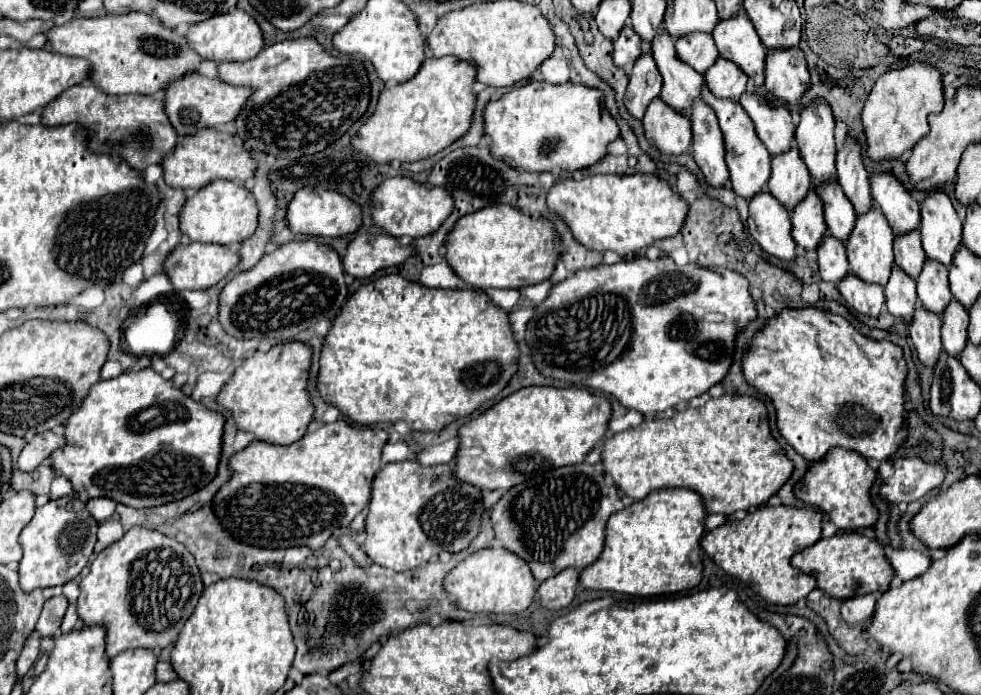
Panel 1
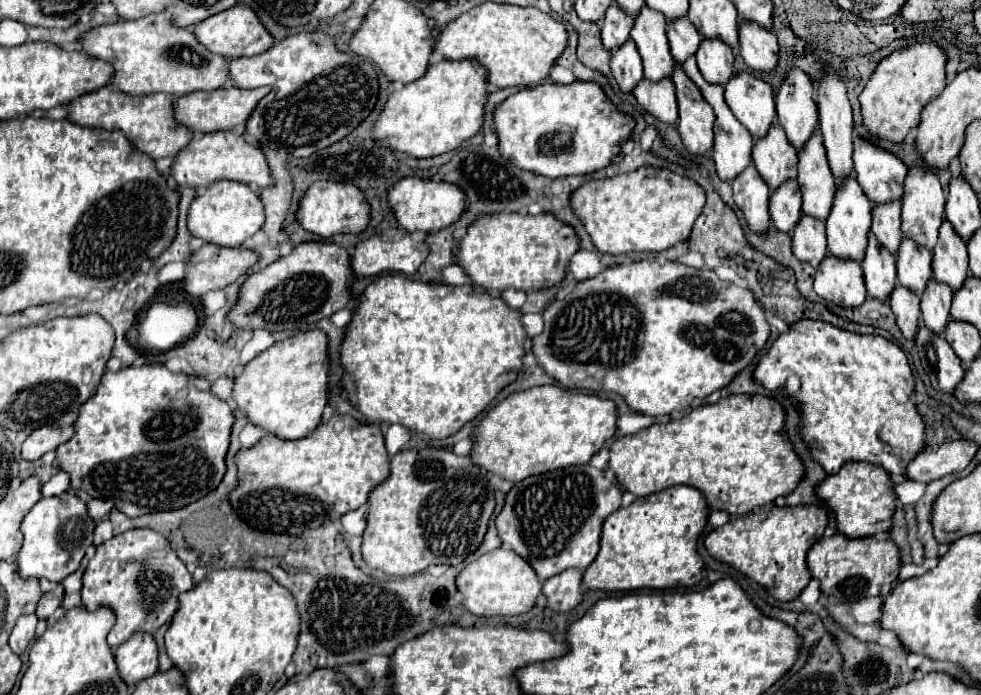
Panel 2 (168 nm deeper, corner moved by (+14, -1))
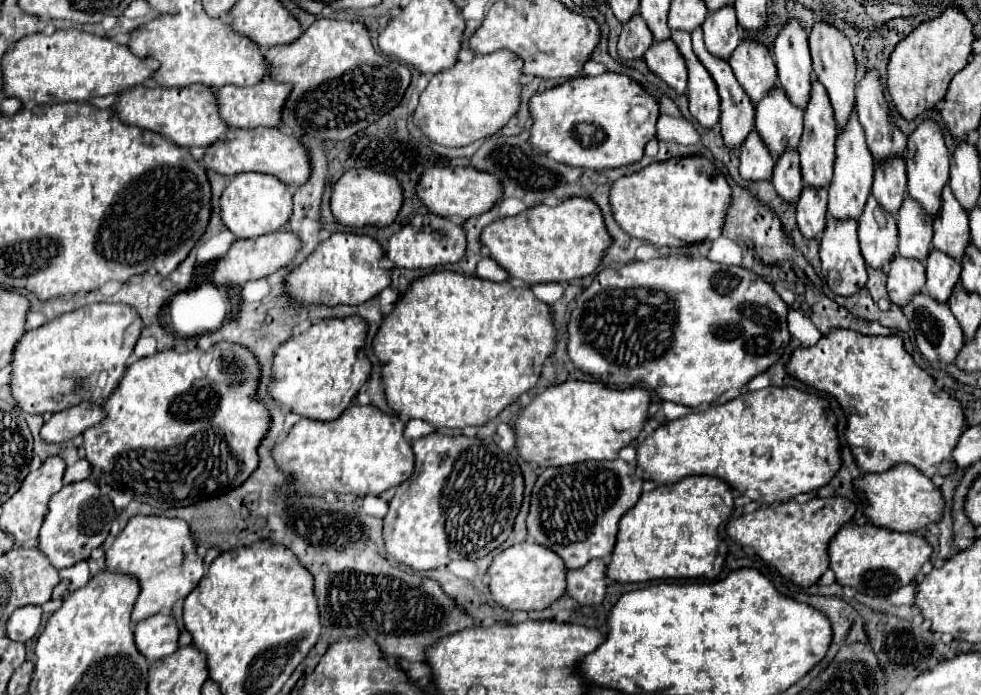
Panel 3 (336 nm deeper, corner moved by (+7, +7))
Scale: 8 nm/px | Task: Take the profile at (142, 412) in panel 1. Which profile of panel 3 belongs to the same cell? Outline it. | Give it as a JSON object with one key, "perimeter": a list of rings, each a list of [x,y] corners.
{"perimeter":[[[219,343],[213,345],[209,351],[209,367],[203,365],[205,353],[201,349],[193,349],[193,351],[161,351],[155,353],[151,357],[143,357],[137,359],[135,363],[131,363],[125,369],[123,379],[119,381],[119,387],[107,397],[107,401],[103,403],[105,409],[105,419],[89,429],[85,429],[83,433],[83,449],[85,449],[85,459],[91,463],[91,479],[101,481],[105,485],[109,485],[111,489],[119,489],[119,491],[129,491],[135,495],[137,501],[147,503],[151,507],[159,507],[159,509],[171,509],[171,507],[185,507],[189,503],[197,503],[201,499],[209,499],[213,495],[225,493],[237,485],[241,485],[257,467],[259,457],[255,453],[259,441],[265,437],[267,429],[269,429],[269,413],[265,411],[263,403],[259,403],[255,399],[255,385],[257,385],[257,377],[259,377],[259,365],[253,357],[251,351],[247,351],[245,347],[239,345],[231,345],[231,343]]]}

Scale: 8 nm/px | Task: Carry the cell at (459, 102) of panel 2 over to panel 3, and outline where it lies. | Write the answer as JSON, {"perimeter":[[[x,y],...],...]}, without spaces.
{"perimeter":[[[505,49],[493,51],[489,55],[475,55],[471,63],[457,61],[453,67],[433,75],[429,85],[421,91],[413,113],[413,123],[421,129],[423,135],[427,135],[433,143],[439,143],[443,147],[463,147],[481,137],[493,135],[497,129],[505,127],[505,123],[517,113],[521,93],[519,77],[521,77],[521,59],[517,59],[517,55]]]}

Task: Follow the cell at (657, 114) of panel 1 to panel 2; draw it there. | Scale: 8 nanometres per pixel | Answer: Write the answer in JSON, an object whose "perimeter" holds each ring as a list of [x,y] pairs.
{"perimeter":[[[642,79],[642,83],[638,83],[638,87],[634,89],[634,95],[638,103],[660,121],[678,121],[678,103],[672,79],[662,79],[662,83],[650,83],[650,79]]]}

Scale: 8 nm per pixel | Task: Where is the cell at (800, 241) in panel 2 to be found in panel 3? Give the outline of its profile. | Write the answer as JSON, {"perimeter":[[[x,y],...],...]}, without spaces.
{"perimeter":[[[805,187],[797,201],[797,225],[805,239],[819,239],[827,227],[827,189]]]}

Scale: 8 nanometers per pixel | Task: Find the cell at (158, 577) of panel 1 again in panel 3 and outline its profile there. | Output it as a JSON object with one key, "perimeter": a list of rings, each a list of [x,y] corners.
{"perimeter":[[[133,517],[127,527],[115,537],[113,545],[105,551],[105,569],[111,573],[123,573],[131,575],[139,581],[139,597],[133,607],[133,625],[137,625],[141,619],[153,617],[157,613],[171,613],[171,607],[175,601],[185,599],[201,581],[205,575],[203,559],[199,561],[199,553],[195,549],[191,531],[185,521],[181,519],[169,519],[169,517]]]}

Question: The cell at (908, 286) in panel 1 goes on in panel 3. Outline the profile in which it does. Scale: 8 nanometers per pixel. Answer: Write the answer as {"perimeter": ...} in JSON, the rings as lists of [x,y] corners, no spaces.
{"perimeter":[[[869,197],[869,203],[859,219],[859,243],[865,263],[871,265],[871,269],[887,271],[889,263],[897,255],[897,221],[893,215],[885,215],[873,197]]]}

